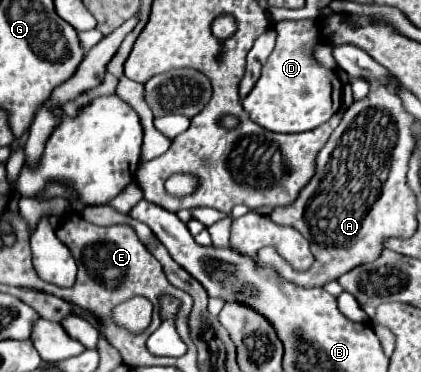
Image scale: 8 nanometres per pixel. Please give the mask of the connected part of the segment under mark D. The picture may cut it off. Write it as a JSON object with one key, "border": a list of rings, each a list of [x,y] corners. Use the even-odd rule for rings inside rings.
{"border":[[[316,19],[302,21],[278,21],[274,23],[278,33],[276,47],[262,67],[262,75],[256,81],[248,97],[242,99],[244,111],[250,119],[274,133],[304,133],[326,123],[342,107],[342,81],[334,69],[326,69],[314,57],[320,43],[320,29]]]}

